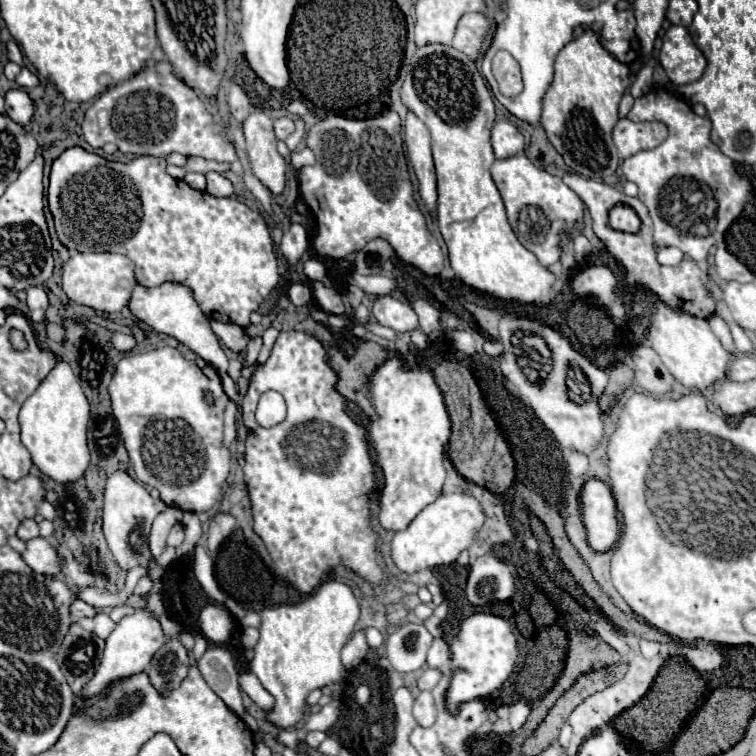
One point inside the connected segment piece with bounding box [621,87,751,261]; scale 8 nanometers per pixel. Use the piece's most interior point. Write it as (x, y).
(687, 171)

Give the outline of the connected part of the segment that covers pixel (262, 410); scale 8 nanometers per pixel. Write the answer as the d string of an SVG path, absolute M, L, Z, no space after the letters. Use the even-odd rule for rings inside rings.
M276 391L263 393L256 410L257 422L262 427L270 428L277 425L281 419L285 419L285 405L281 394Z

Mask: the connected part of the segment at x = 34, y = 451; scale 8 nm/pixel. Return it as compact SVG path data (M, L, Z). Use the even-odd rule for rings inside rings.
M55 355L55 367L47 377L41 379L35 393L23 403L19 411L21 425L21 443L31 453L33 463L57 483L71 483L79 479L89 465L87 449L87 423L89 423L89 401L83 395L81 380L71 367Z

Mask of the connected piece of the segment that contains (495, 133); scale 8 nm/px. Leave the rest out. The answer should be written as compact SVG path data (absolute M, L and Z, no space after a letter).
M503 119L503 121L495 121L495 125L493 125L491 145L493 145L497 159L507 159L525 149L525 139L515 125L511 125L509 121Z

